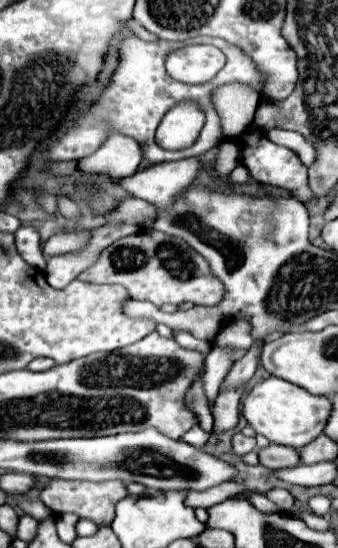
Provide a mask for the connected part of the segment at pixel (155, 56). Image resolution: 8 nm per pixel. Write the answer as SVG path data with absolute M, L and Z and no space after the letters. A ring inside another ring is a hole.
M128 36L120 42L120 62L118 68L114 70L108 88L104 90L104 94L100 96L100 100L96 104L92 104L88 110L80 110L80 118L72 124L72 126L62 126L56 132L56 140L54 144L48 148L46 158L48 160L82 160L84 156L90 156L106 138L108 130L116 130L124 136L134 138L140 148L142 148L142 158L146 160L146 164L160 164L160 162L170 162L170 160L182 160L182 158L190 158L190 156L200 156L204 152L208 152L214 144L214 148L224 140L222 134L222 126L220 126L220 116L212 104L212 92L218 86L224 84L246 84L250 88L254 88L258 94L262 94L264 88L264 74L260 74L258 66L252 62L252 58L248 58L238 46L232 46L230 42L222 40L222 38L206 38L206 44L212 44L216 48L220 48L226 56L226 66L218 72L216 78L212 78L208 84L198 84L198 86L190 86L190 84L182 84L174 78L170 78L170 74L164 68L164 58L170 50L182 48L186 46L184 42L166 42L166 40L156 40L156 42L144 42L136 36ZM184 98L194 98L200 100L200 106L206 114L206 134L200 134L200 138L196 140L196 144L192 148L186 148L182 152L168 152L162 150L156 142L154 142L154 132L156 126L160 122L160 116L168 112L168 108L172 104L176 104L178 100Z

